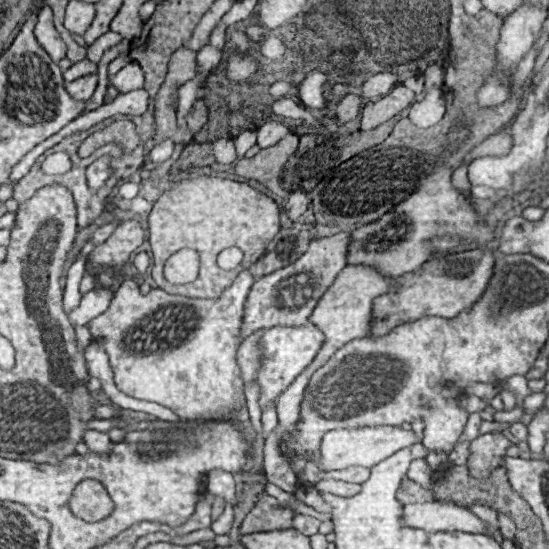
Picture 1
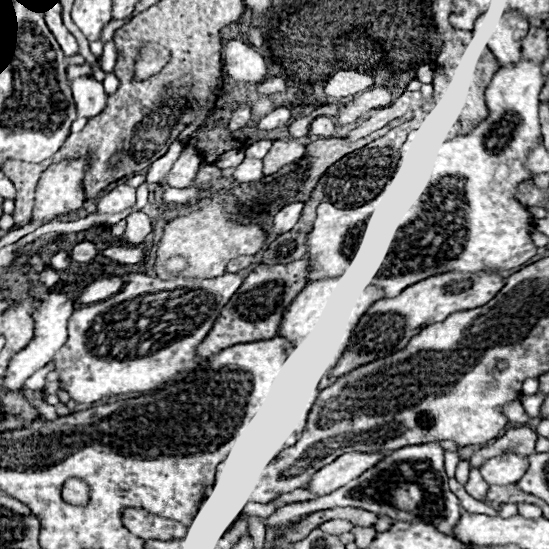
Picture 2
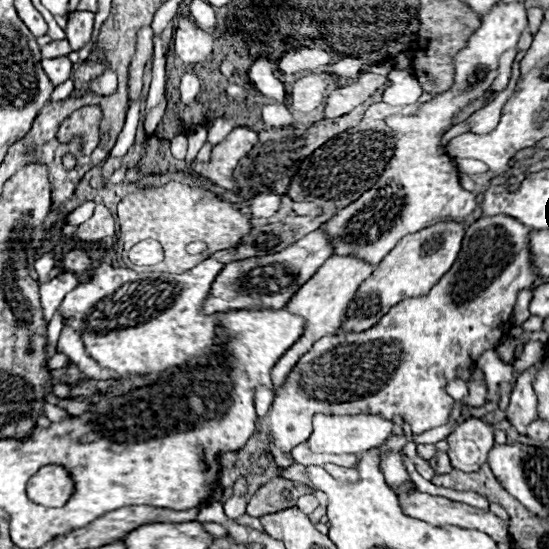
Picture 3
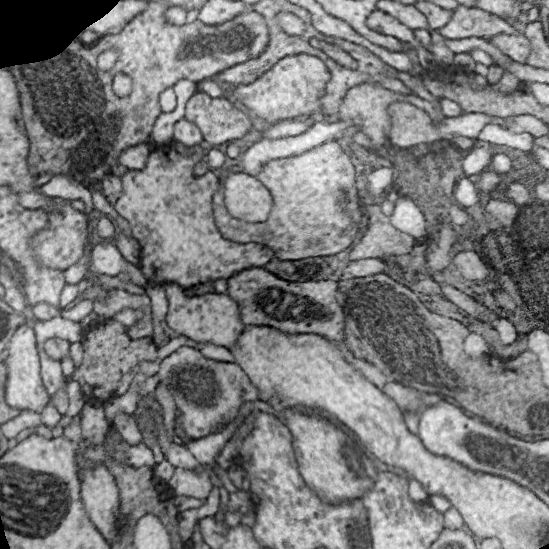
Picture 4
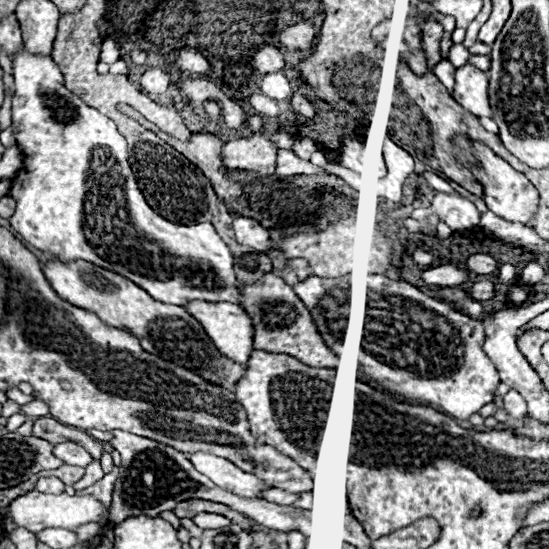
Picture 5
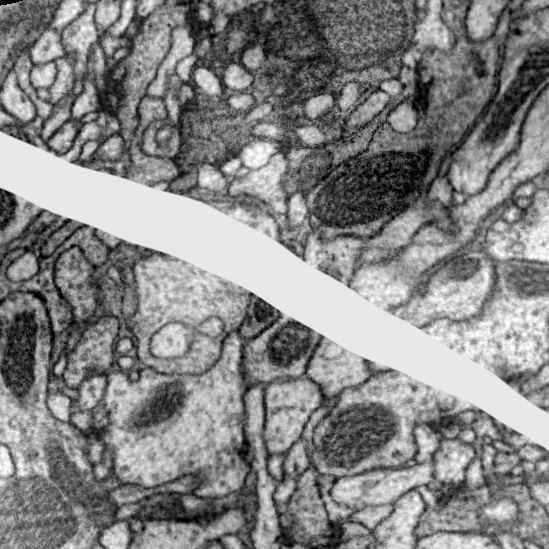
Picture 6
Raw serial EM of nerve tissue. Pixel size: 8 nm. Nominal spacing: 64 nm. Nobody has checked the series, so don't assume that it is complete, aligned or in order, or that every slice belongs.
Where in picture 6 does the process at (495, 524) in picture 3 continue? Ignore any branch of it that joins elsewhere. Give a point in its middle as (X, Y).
(448, 548)

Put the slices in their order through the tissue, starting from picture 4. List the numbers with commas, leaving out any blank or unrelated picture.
4, 6, 1, 3, 2, 5

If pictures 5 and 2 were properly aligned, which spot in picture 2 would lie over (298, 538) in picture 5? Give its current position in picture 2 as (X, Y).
(256, 544)

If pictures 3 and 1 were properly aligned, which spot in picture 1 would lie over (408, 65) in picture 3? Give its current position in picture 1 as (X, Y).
(437, 78)

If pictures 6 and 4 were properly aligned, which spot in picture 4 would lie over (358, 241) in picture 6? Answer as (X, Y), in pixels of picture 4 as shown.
(333, 323)

